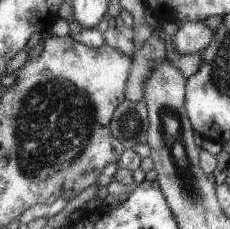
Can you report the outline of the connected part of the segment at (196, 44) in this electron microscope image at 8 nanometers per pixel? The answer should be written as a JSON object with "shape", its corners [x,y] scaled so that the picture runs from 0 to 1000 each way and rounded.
{"shape":[[[883,92],[783,105],[765,144],[735,162],[748,210],[783,236],[861,231],[922,175],[930,135]]]}

